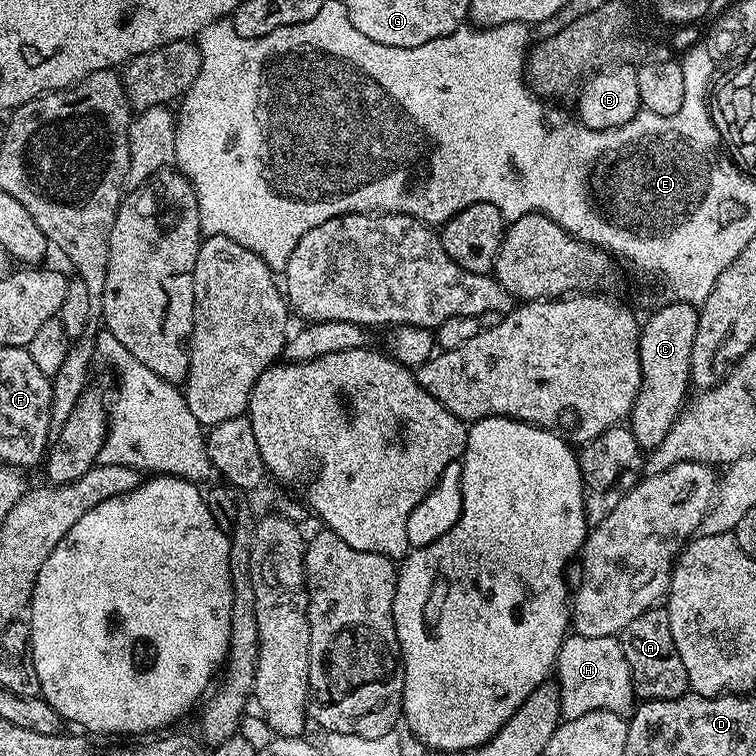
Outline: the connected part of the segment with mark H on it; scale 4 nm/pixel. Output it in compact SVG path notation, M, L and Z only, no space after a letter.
M565 636L556 655L554 680L560 689L560 714L564 720L573 720L587 712L613 712L628 718L634 711L630 666L616 636Z

